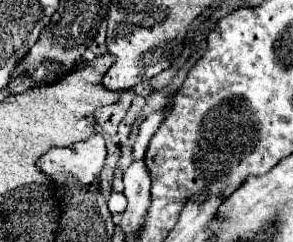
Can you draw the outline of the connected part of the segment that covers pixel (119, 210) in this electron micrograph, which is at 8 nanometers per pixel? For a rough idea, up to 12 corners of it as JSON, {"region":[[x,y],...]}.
{"region":[[113,192],[109,198],[109,212],[123,214],[127,198],[123,192]]}

